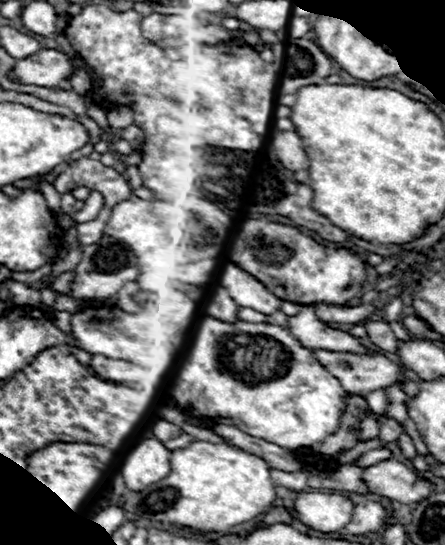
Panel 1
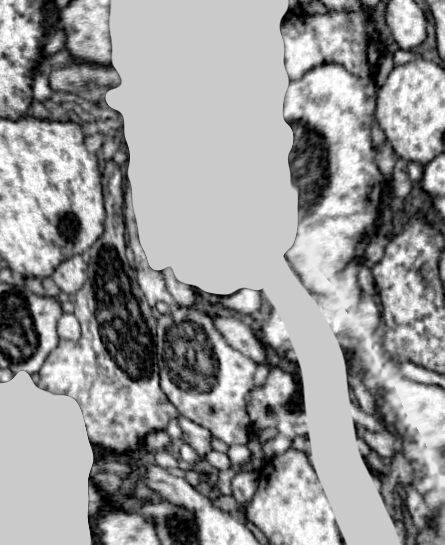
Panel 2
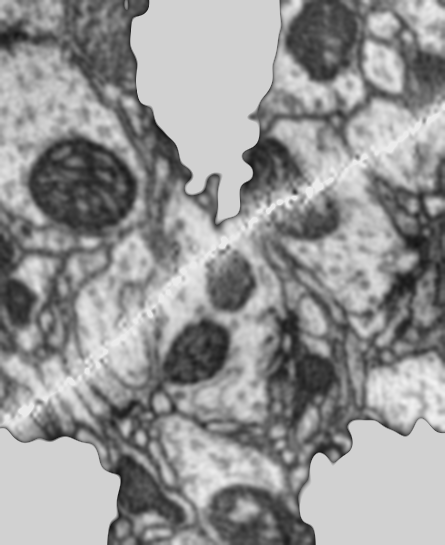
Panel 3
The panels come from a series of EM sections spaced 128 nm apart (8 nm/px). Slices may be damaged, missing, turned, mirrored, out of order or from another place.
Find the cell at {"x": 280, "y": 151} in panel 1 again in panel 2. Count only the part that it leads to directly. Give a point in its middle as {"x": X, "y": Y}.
{"x": 72, "y": 275}

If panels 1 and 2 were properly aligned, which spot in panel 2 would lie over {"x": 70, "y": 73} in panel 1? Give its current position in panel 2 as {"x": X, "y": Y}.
{"x": 138, "y": 538}

